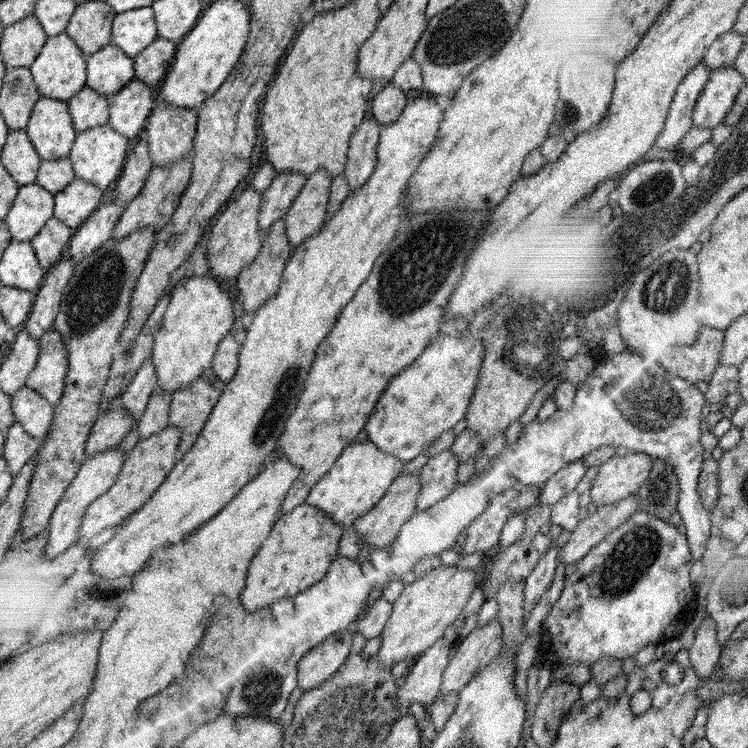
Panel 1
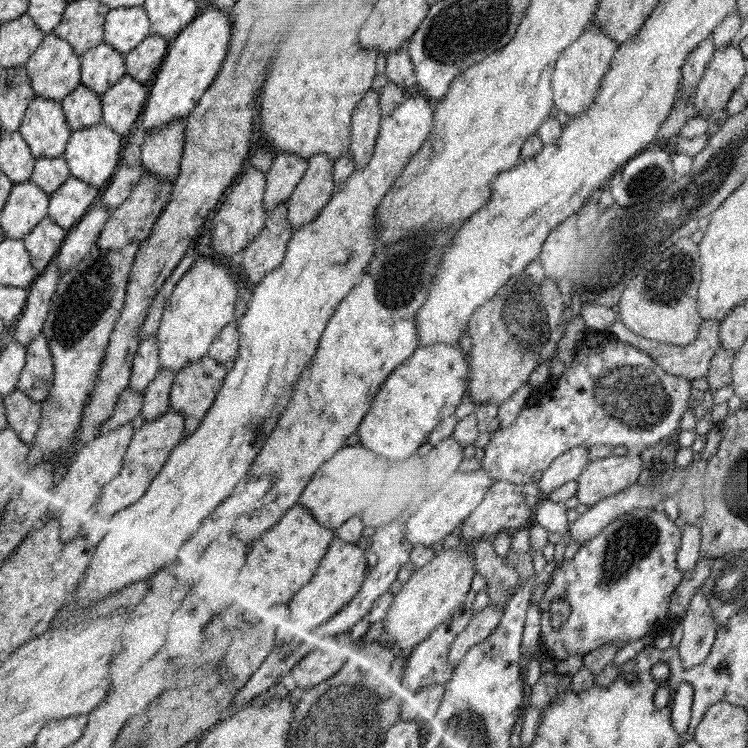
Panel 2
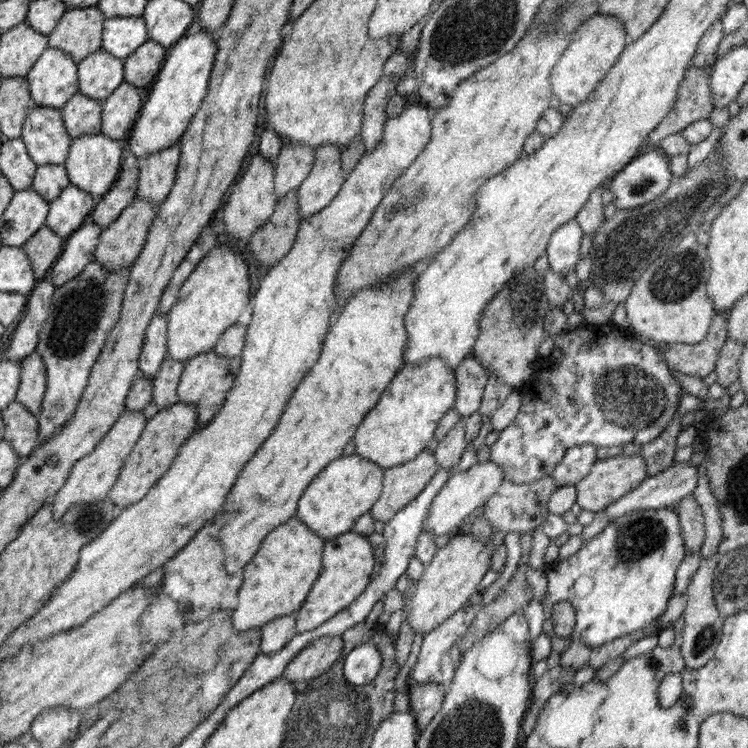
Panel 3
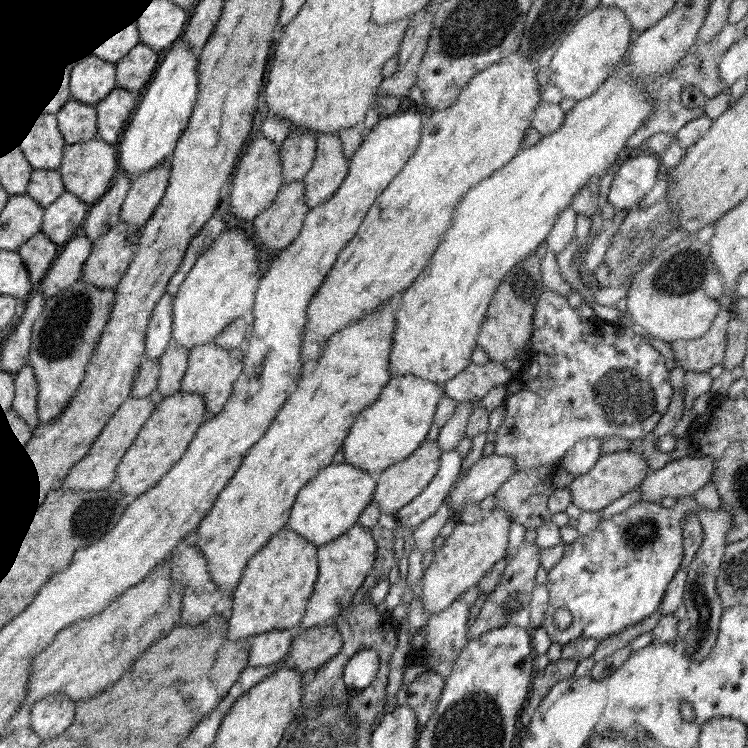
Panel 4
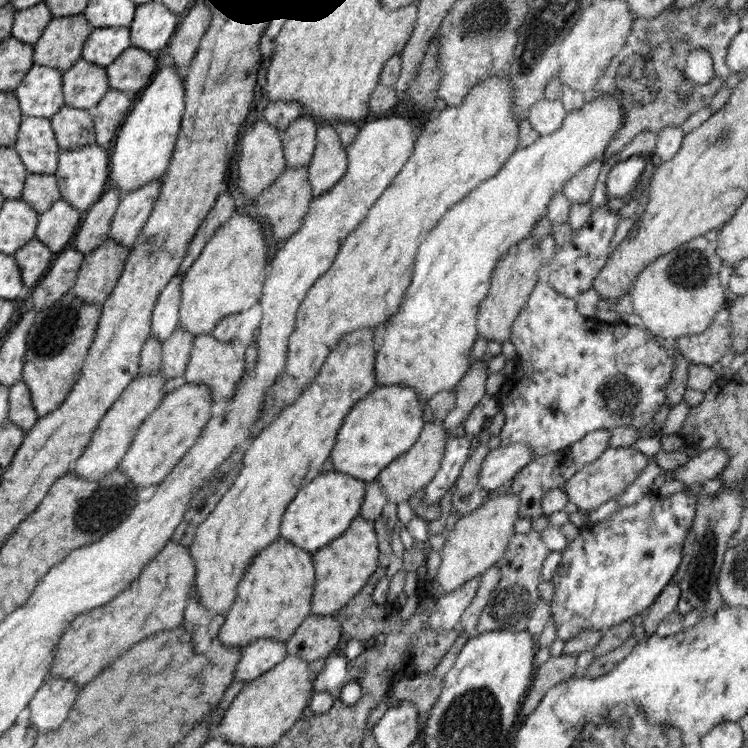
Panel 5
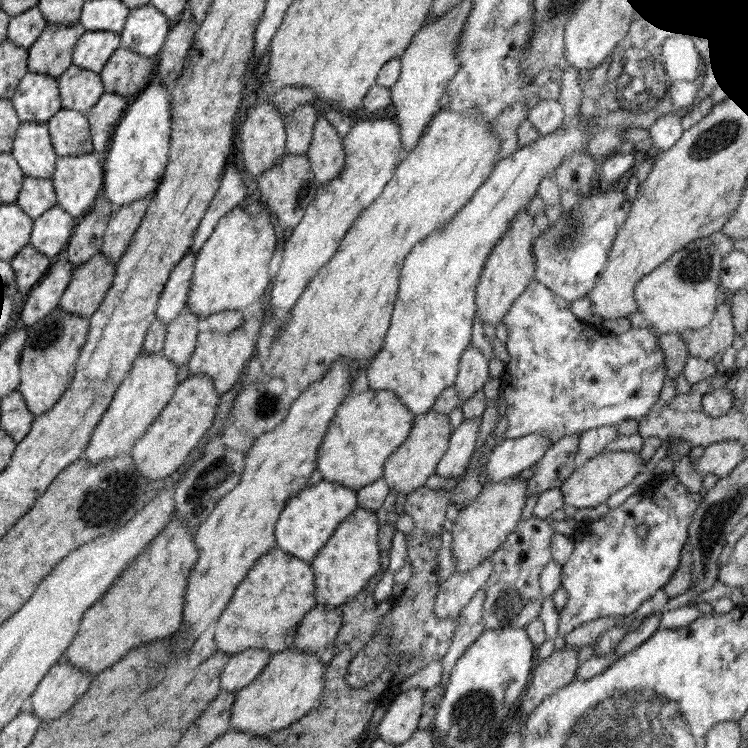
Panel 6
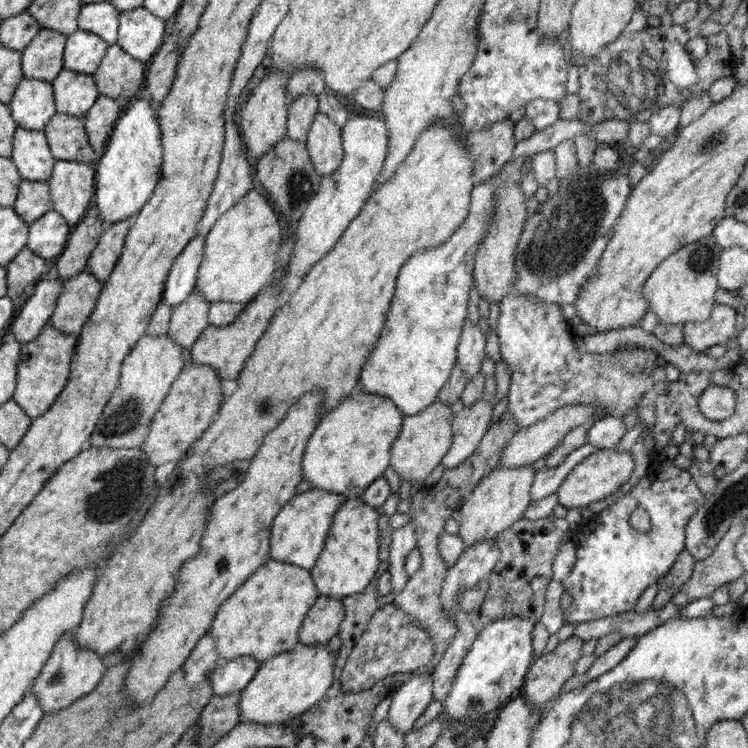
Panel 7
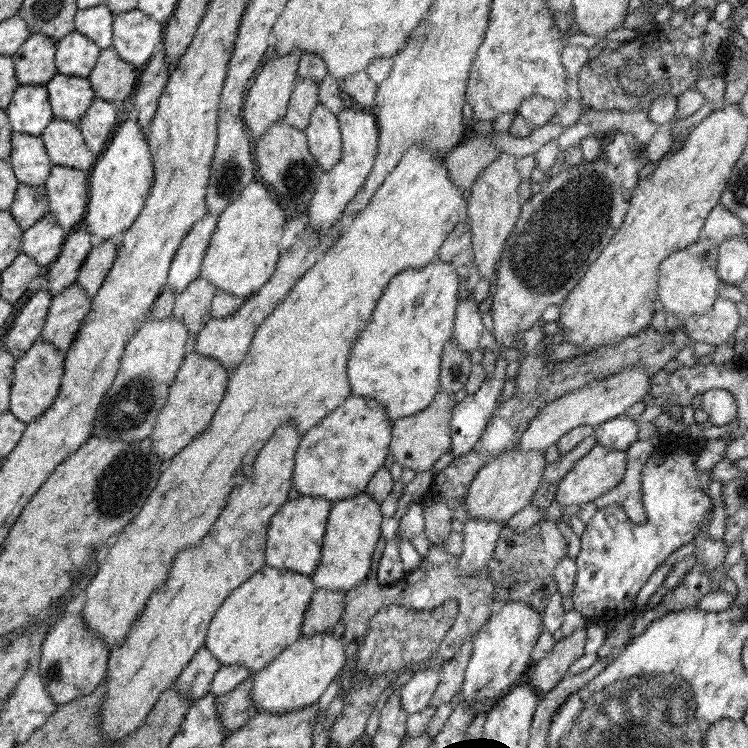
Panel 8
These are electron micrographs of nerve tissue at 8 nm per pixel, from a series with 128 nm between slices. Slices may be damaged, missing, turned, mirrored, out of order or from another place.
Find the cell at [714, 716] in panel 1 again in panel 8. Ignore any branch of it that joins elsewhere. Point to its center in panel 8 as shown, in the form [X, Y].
[728, 743]

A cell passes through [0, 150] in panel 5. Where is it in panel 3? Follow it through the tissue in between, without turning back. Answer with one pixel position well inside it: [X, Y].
[18, 167]

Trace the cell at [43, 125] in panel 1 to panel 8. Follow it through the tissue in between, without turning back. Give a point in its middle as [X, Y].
[30, 161]

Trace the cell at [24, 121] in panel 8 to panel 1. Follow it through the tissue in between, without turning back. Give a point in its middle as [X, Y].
[61, 70]

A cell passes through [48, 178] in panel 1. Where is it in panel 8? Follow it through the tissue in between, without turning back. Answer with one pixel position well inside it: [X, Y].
[31, 205]

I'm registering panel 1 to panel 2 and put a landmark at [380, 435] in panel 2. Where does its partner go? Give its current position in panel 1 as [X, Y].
[382, 440]

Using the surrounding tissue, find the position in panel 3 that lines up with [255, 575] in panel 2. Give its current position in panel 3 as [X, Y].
[260, 578]

